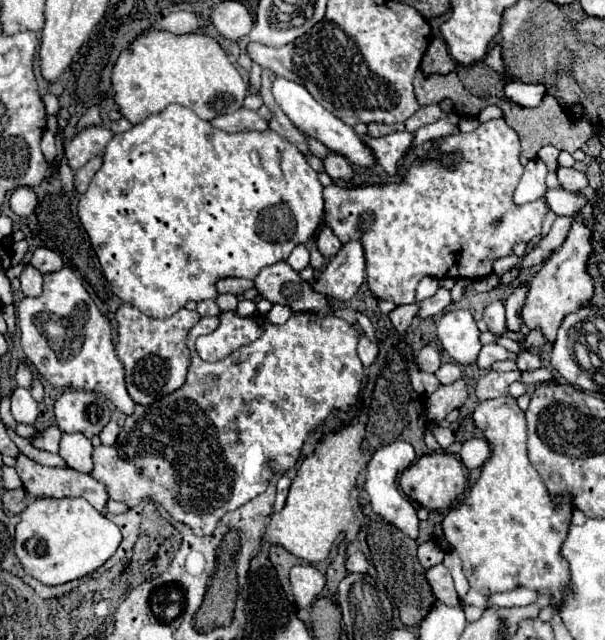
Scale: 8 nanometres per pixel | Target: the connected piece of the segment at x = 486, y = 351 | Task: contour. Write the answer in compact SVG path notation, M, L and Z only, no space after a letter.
M486 344L486 346L482 346L476 364L480 368L490 368L490 364L496 360L516 360L516 358L518 358L516 352L510 352L498 344Z

